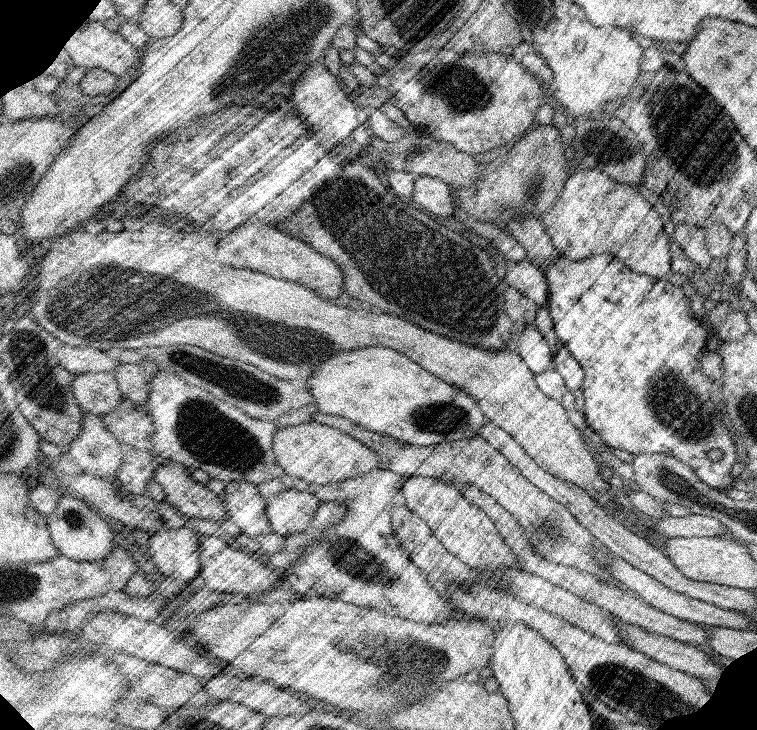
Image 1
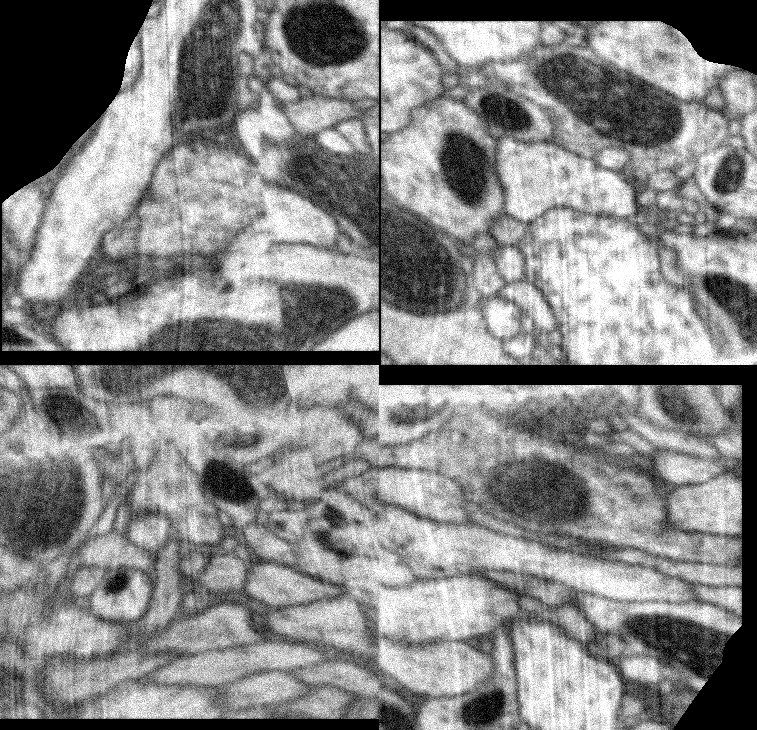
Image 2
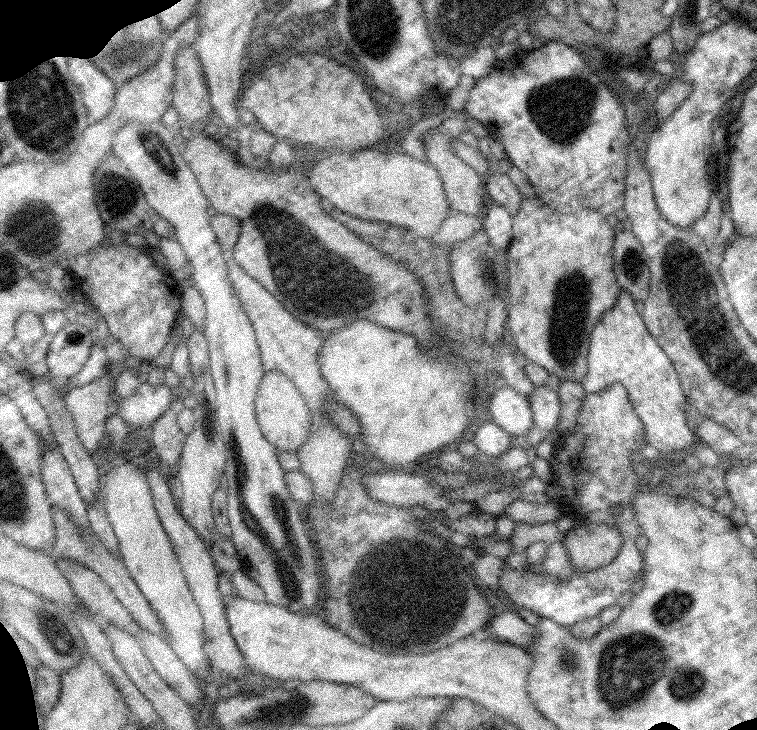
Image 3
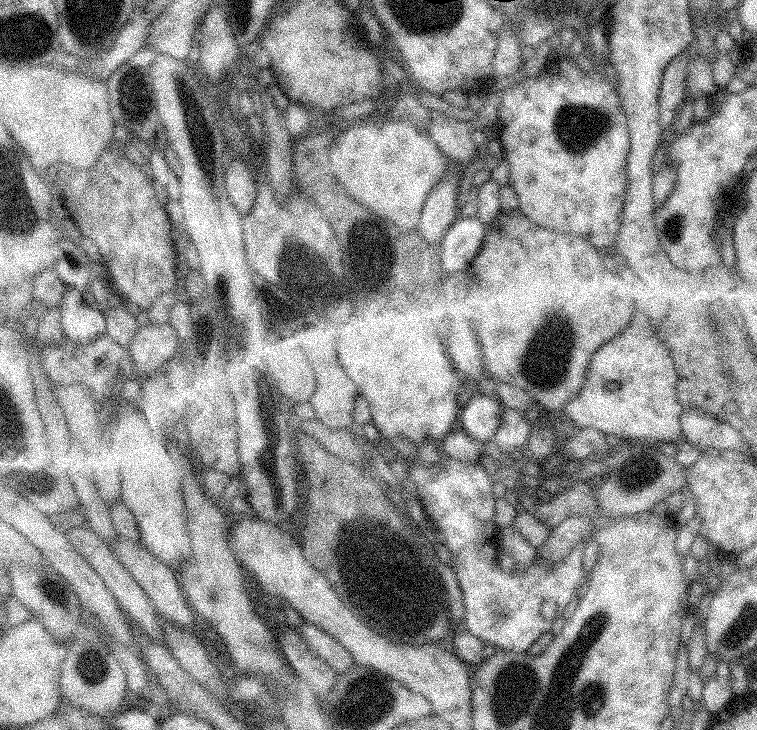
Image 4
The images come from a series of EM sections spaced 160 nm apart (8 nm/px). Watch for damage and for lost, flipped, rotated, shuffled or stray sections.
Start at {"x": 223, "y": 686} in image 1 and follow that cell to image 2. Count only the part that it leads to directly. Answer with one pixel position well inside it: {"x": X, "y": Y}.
{"x": 355, "y": 678}

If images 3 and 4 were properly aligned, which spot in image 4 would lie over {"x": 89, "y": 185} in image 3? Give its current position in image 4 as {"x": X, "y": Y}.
{"x": 110, "y": 101}

